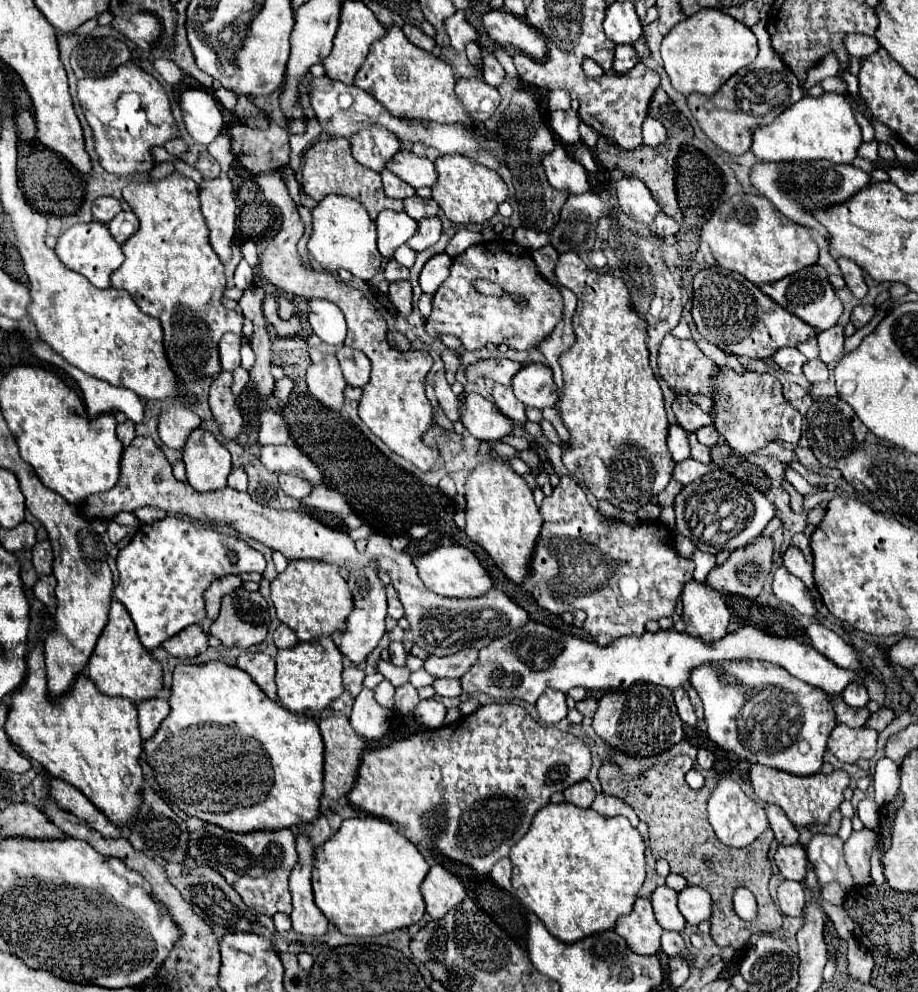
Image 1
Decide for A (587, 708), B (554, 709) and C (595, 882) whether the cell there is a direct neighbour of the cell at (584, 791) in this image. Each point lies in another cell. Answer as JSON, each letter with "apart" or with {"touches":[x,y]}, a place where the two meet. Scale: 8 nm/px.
{"A":"apart","B":"apart","C":{"touches":[577,806]}}

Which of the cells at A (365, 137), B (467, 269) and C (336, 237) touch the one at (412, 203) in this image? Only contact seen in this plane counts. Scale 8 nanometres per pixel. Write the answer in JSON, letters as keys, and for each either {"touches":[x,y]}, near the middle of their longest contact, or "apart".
{"A":"apart","B":"apart","C":"apart"}

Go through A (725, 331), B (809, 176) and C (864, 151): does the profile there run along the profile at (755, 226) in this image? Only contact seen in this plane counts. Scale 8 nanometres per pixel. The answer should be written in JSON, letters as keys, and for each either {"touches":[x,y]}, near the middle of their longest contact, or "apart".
{"A":{"touches":[737,272]},"B":{"touches":[779,210]},"C":"apart"}

